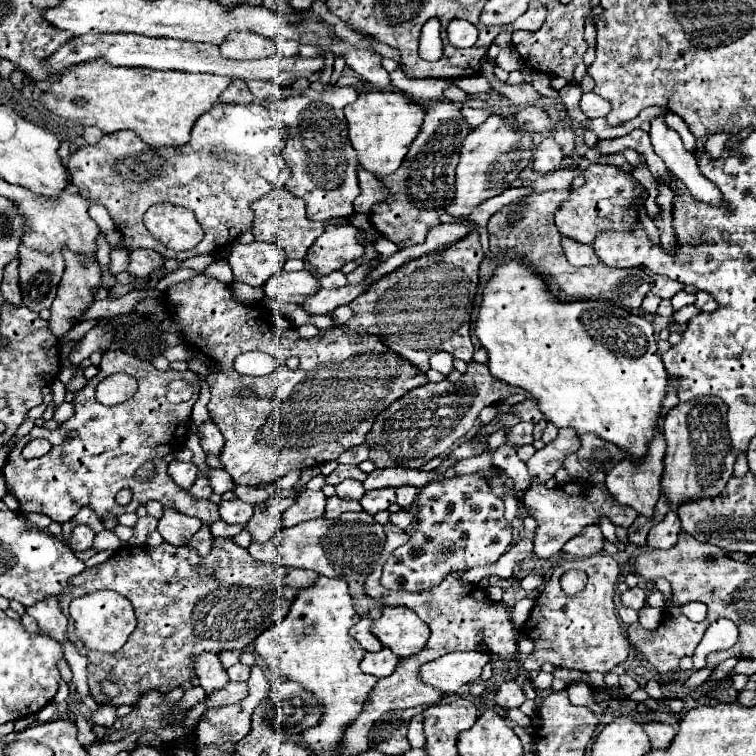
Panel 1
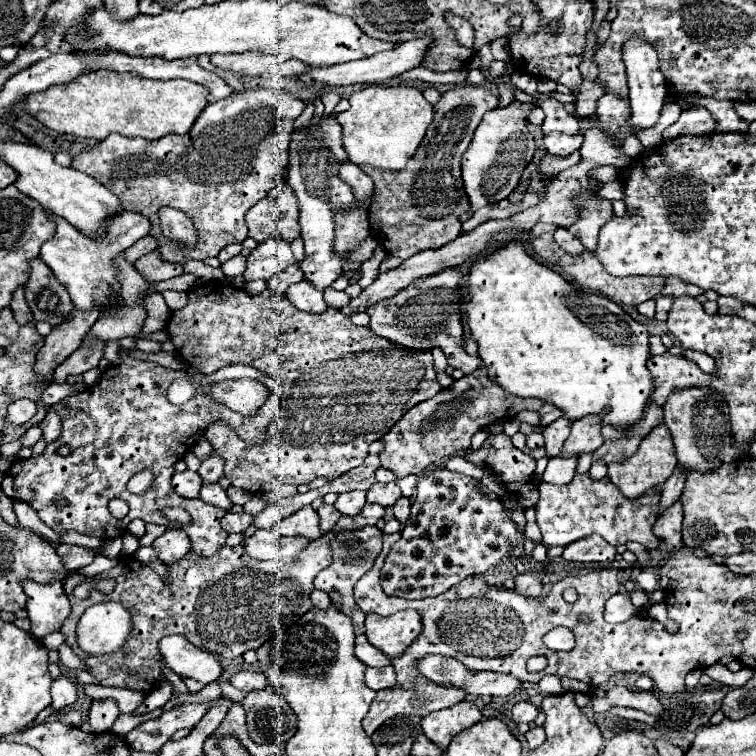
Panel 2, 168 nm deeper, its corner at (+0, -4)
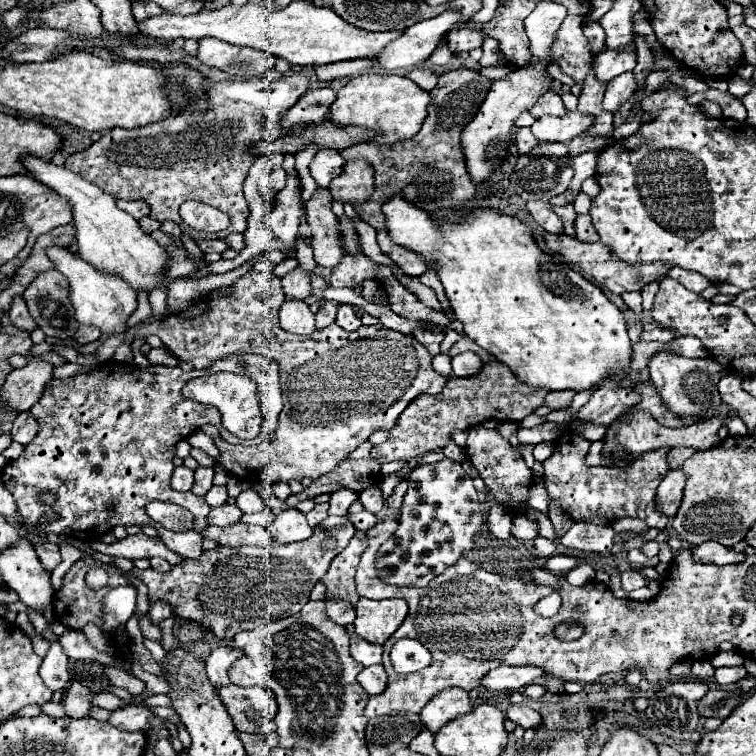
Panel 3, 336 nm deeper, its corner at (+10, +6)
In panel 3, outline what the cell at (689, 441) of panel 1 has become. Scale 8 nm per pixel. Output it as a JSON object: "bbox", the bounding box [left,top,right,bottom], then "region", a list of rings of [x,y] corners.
{"bbox":[649,352,723,422],"region":[[[659,352],[649,360],[649,370],[651,370],[651,382],[659,392],[663,406],[681,420],[695,418],[697,422],[705,422],[707,418],[721,412],[723,400],[719,396],[717,382],[721,378],[719,372],[723,368],[719,366],[719,362],[713,362],[713,358],[693,360],[671,352]]]}

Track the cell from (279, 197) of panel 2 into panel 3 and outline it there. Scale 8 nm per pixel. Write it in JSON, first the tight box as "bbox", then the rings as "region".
{"bbox":[271,168,287,192],"region":[[[275,168],[275,170],[271,170],[271,188],[275,188],[275,192],[279,192],[279,190],[283,190],[283,186],[285,186],[285,182],[287,182],[287,172],[283,170],[283,168]]]}

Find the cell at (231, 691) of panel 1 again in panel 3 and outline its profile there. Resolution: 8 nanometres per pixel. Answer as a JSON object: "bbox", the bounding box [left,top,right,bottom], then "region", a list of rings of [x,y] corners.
{"bbox":[109,706,153,732],"region":[[[125,706],[111,714],[109,724],[123,732],[145,732],[149,730],[149,716],[153,716],[149,706]]]}

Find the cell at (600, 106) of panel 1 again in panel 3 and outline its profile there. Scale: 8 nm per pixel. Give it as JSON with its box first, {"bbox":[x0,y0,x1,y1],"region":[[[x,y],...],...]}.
{"bbox":[603,72,637,114],"region":[[[625,72],[613,80],[607,82],[607,90],[605,90],[605,98],[603,98],[603,110],[615,114],[619,110],[621,104],[625,104],[629,100],[629,96],[635,92],[637,84],[635,84],[635,76],[633,72]]]}

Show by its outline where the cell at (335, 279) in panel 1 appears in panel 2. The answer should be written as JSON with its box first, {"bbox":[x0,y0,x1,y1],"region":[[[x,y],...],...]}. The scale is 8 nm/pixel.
{"bbox":[323,288,349,310],"region":[[[331,288],[325,290],[323,298],[325,298],[325,302],[327,302],[329,308],[337,308],[337,310],[343,308],[343,306],[349,302],[349,296],[347,296],[345,292],[335,292],[335,290],[331,290]]]}

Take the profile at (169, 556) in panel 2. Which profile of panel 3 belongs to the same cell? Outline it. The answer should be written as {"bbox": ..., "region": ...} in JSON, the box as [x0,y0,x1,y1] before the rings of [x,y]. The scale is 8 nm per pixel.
{"bbox":[89,532,181,564],"region":[[[143,532],[135,534],[135,536],[127,536],[115,544],[103,544],[101,540],[99,542],[93,542],[89,544],[93,550],[97,552],[103,552],[103,554],[109,554],[109,556],[121,556],[121,558],[129,558],[129,560],[135,560],[135,558],[153,558],[153,556],[159,556],[159,558],[165,558],[169,564],[177,564],[181,562],[181,558],[177,554],[173,554],[161,538],[151,538]]]}

